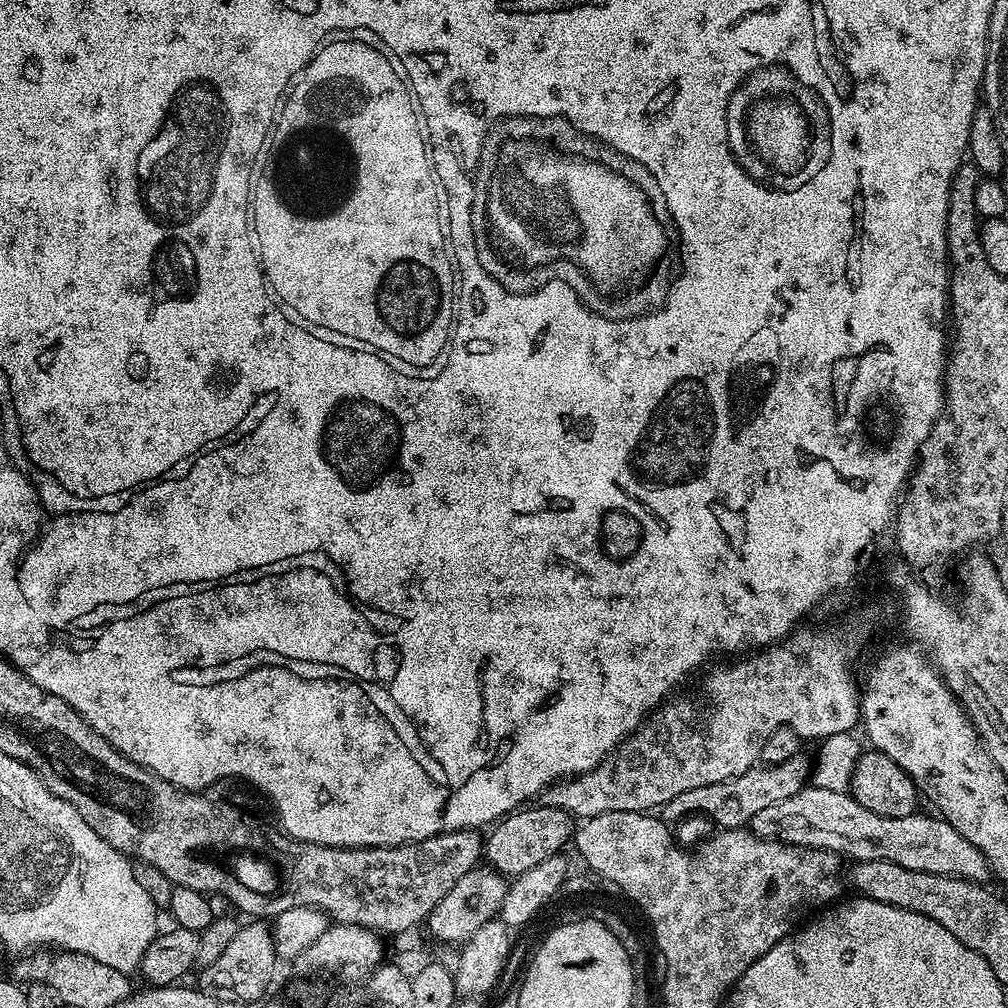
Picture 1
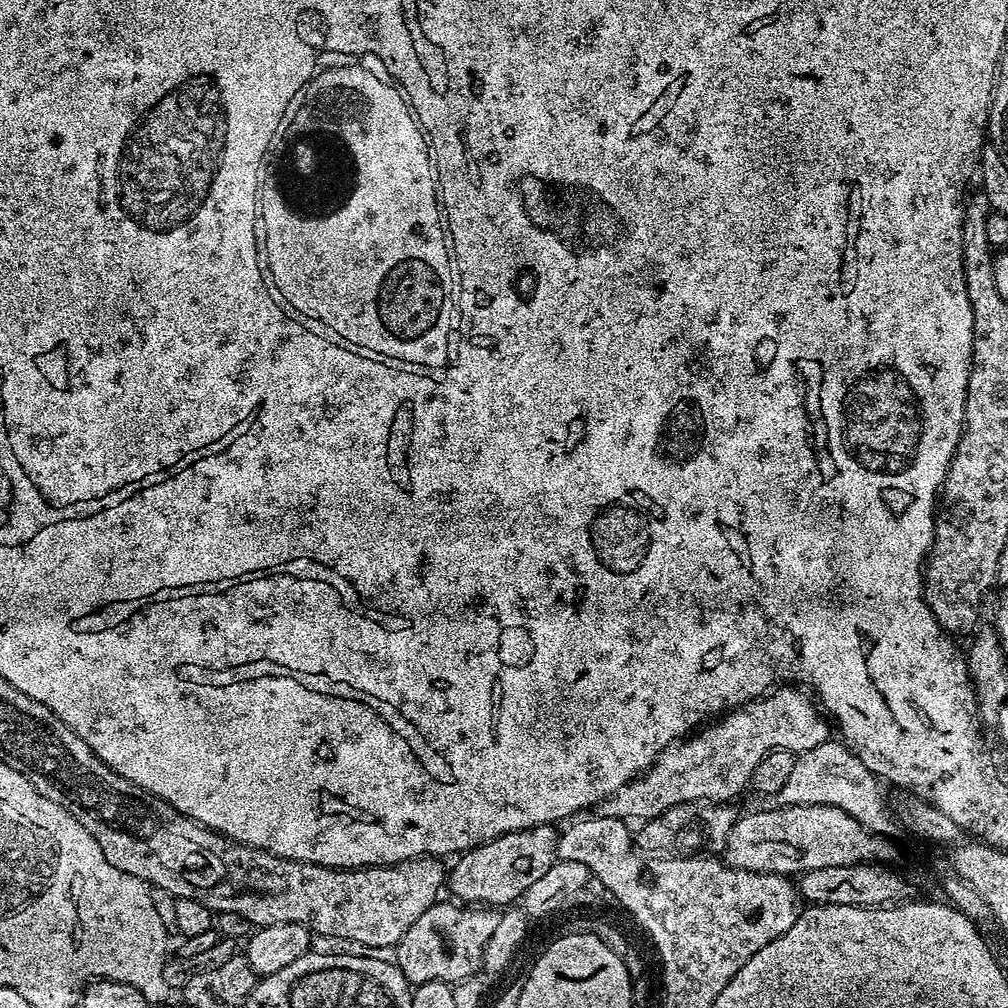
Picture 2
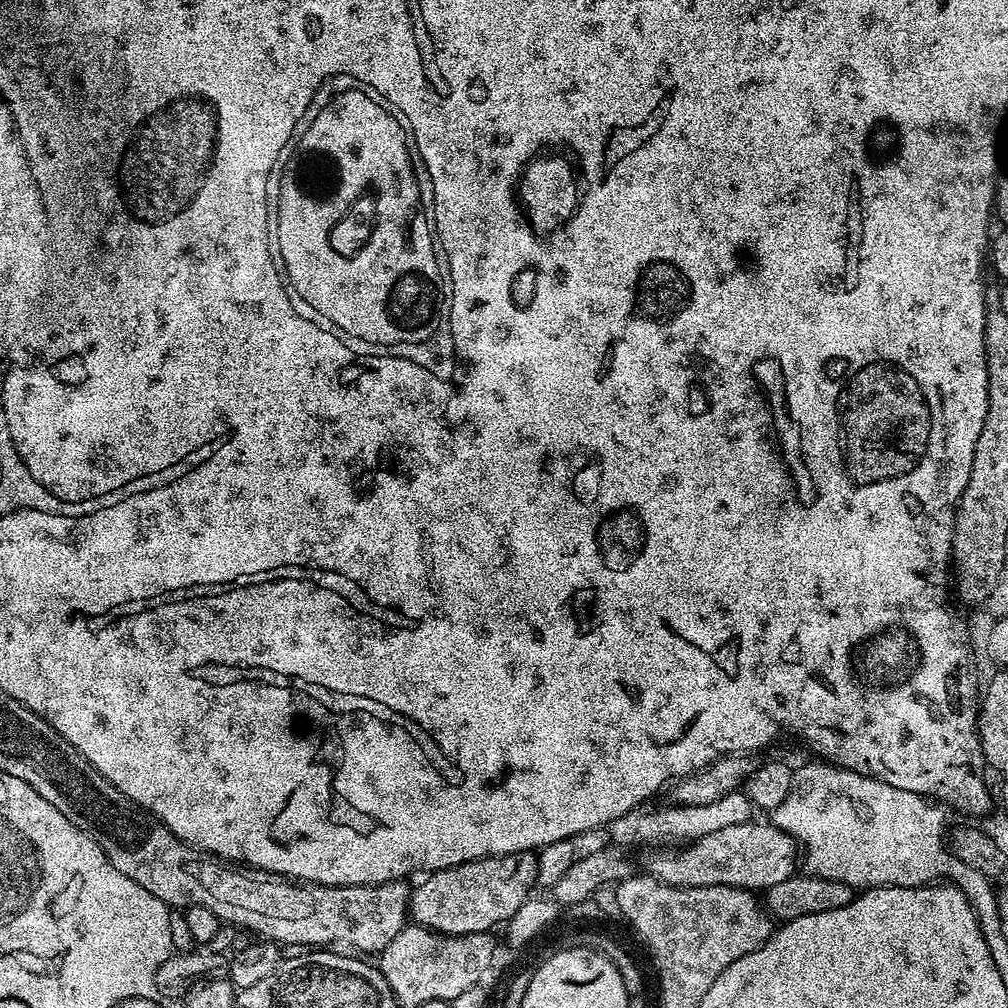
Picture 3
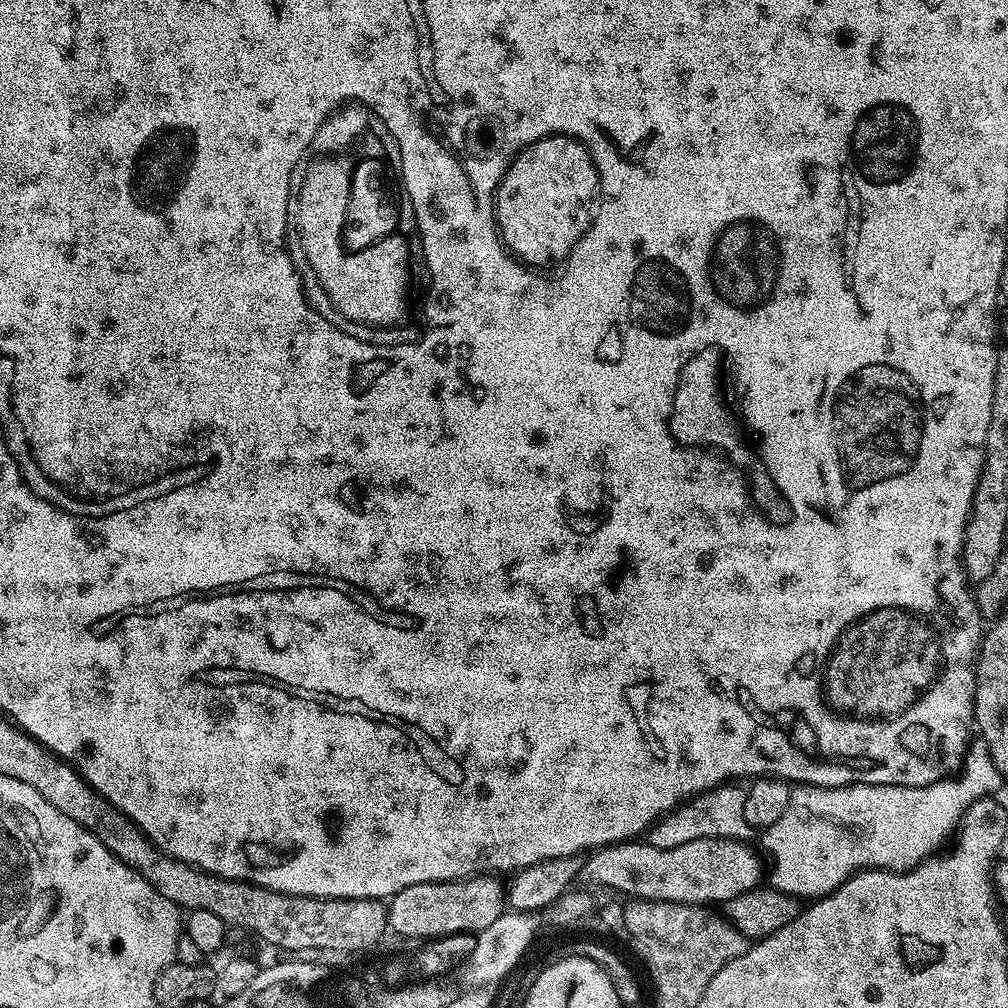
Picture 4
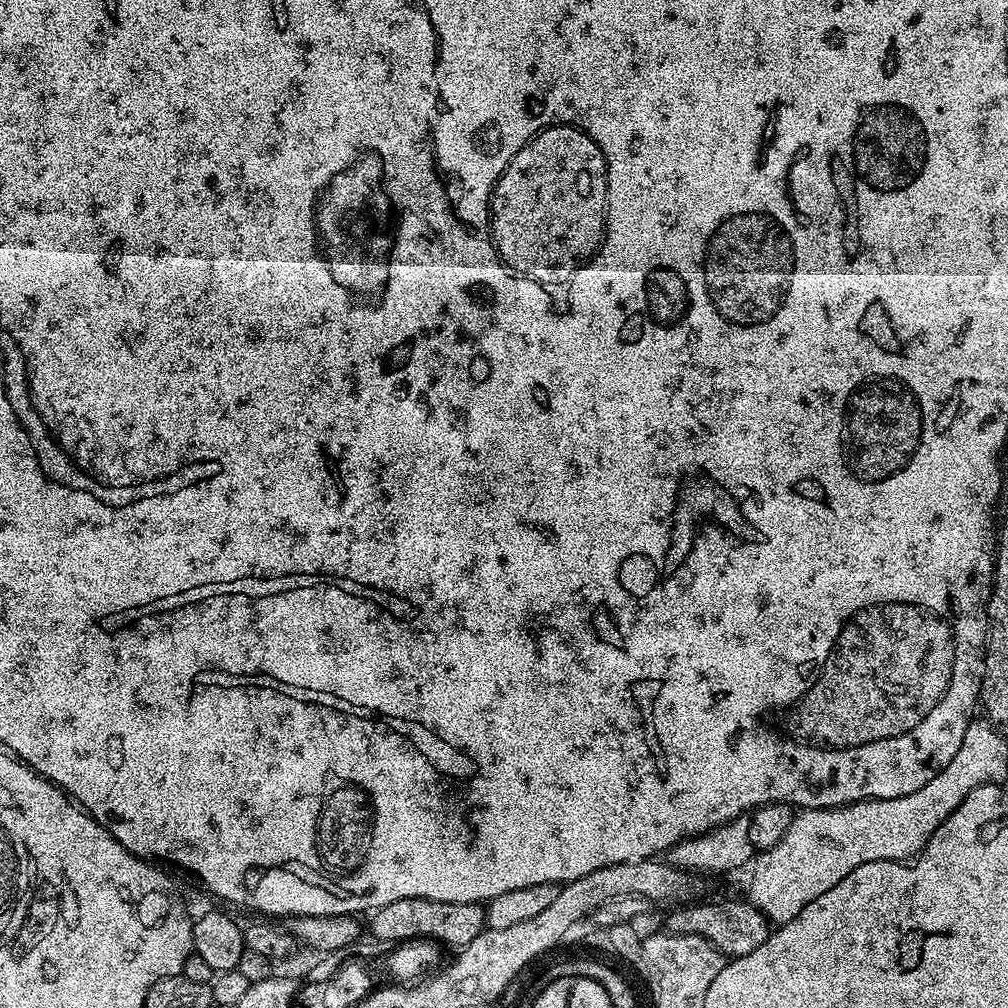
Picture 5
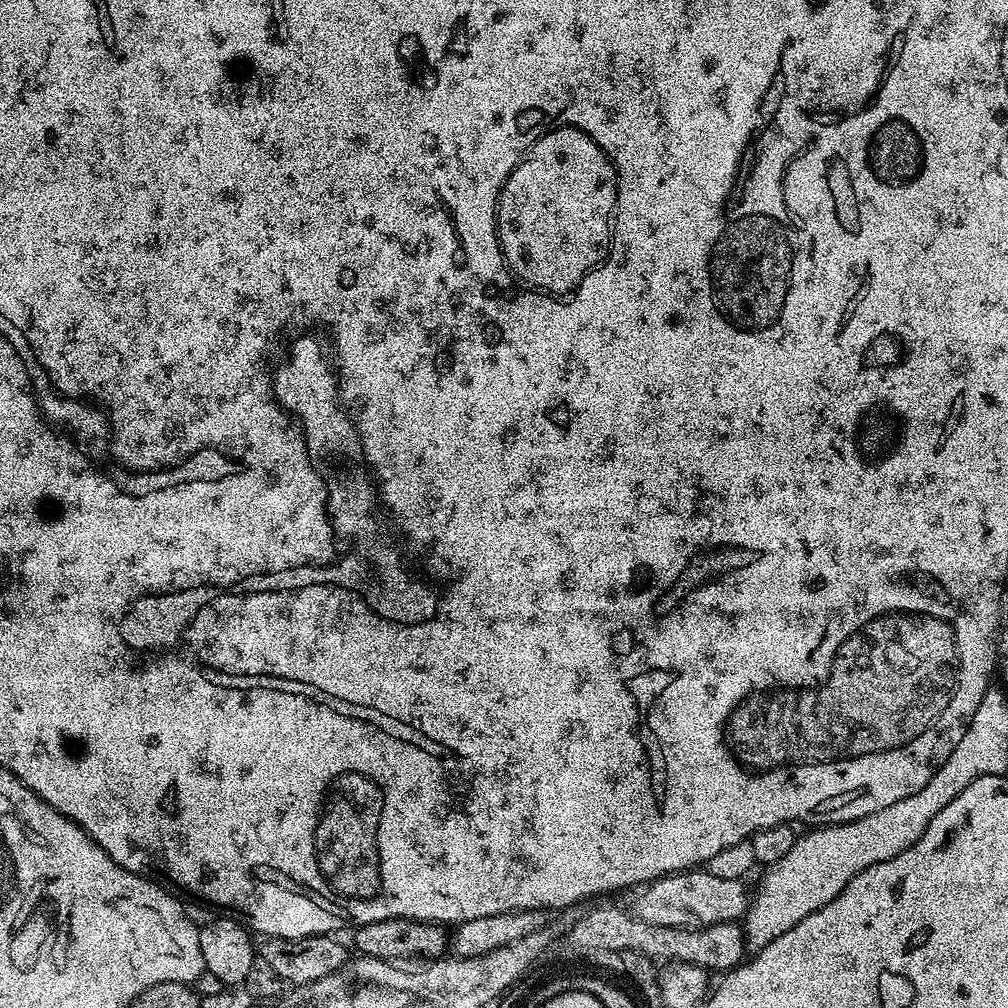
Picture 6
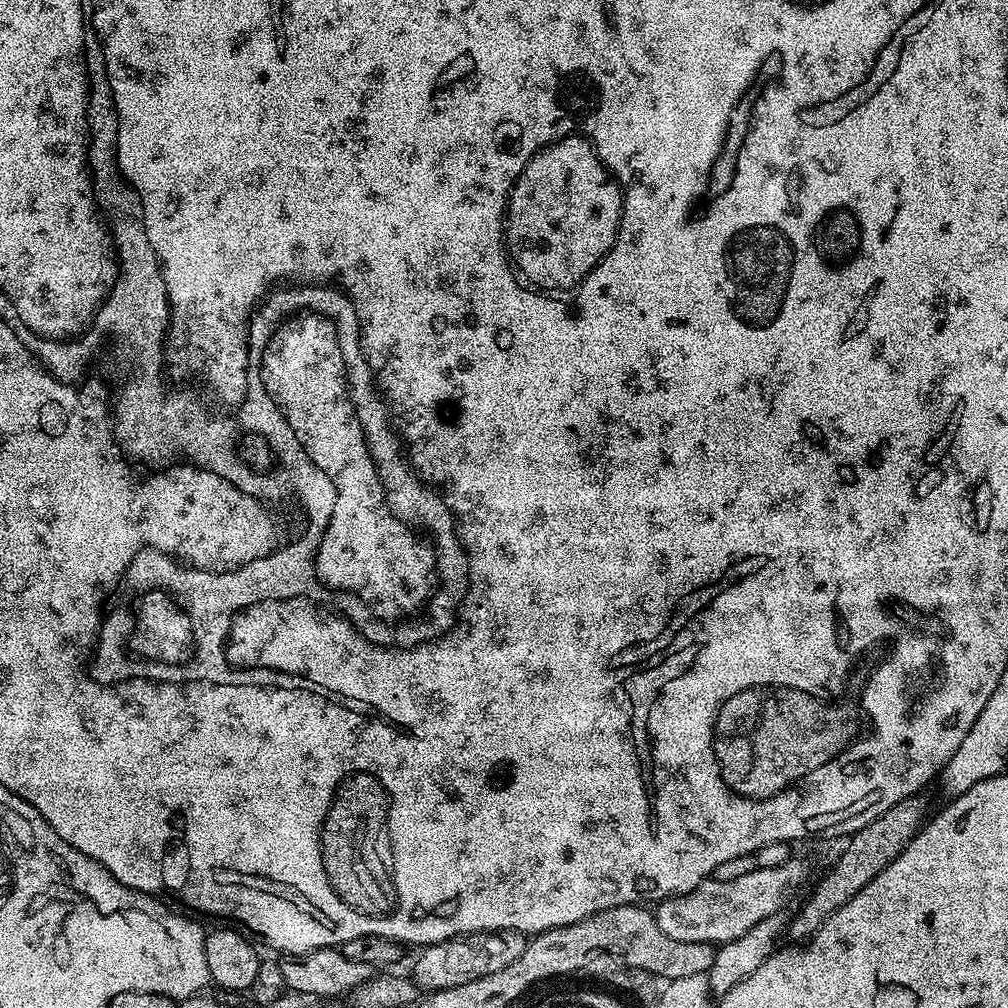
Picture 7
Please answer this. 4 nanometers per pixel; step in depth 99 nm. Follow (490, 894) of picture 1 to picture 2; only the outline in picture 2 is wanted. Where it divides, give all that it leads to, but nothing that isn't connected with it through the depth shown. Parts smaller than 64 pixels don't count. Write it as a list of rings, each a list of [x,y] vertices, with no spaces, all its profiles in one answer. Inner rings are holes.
[[[437,902],[402,934],[402,938],[394,945],[396,949],[395,964],[402,970],[404,977],[408,979],[409,985],[425,984],[431,980],[441,980],[453,986],[461,980],[468,980],[481,971],[483,965],[484,947],[490,940],[490,934],[497,928],[500,912],[492,906],[465,906],[460,902],[444,904]]]

